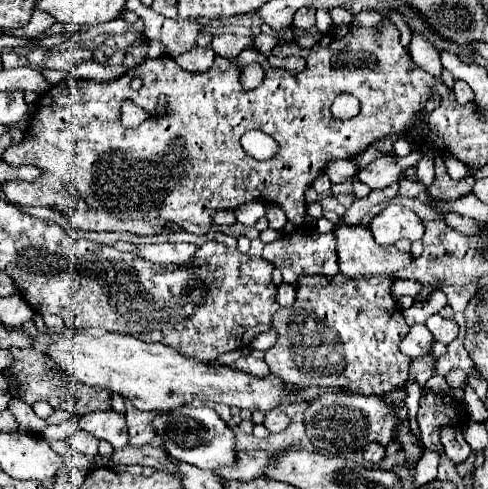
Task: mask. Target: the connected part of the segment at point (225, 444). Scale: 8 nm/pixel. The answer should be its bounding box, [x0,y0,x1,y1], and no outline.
[154,404,236,470]

